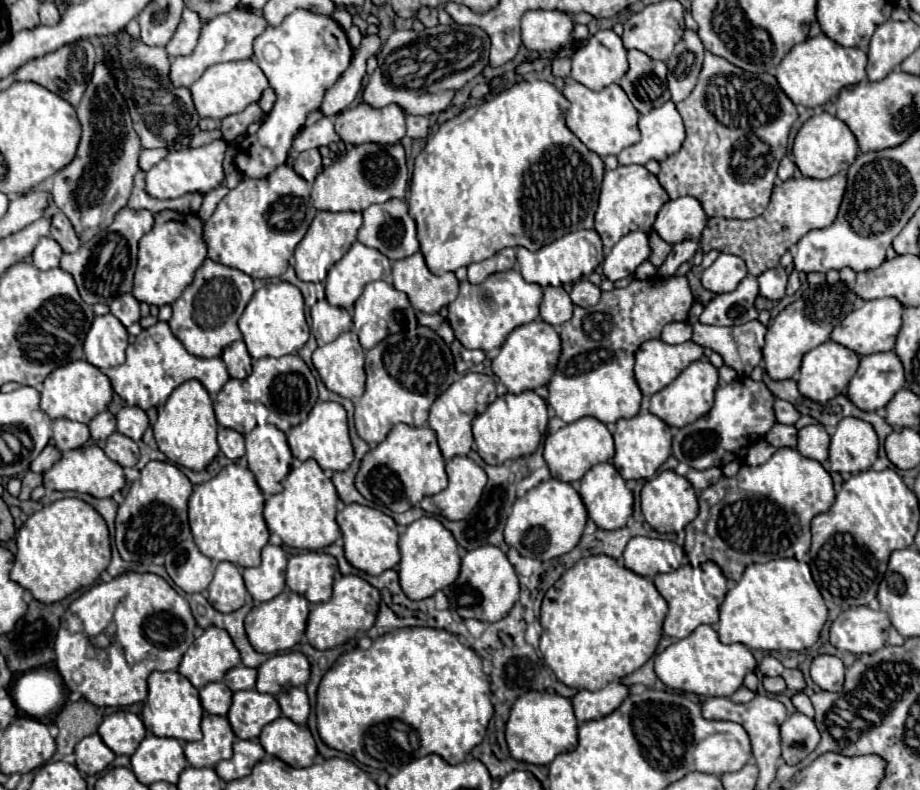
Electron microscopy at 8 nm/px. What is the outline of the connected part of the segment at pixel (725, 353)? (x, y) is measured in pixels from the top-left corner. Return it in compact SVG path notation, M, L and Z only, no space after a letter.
M758 320L740 326L706 326L696 322L692 340L704 348L712 348L732 366L738 376L748 376L762 360L766 326Z

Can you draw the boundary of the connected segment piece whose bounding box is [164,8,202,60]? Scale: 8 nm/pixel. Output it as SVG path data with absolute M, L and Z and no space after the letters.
M184 8L182 20L180 20L180 24L176 28L176 34L164 46L170 60L178 58L178 56L188 56L194 50L194 46L198 42L198 36L200 36L200 28L202 28L202 22L200 22L198 14L192 12L190 8Z

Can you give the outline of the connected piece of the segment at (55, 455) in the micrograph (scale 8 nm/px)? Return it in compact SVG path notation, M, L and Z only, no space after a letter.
M46 446L46 448L38 454L38 458L30 464L30 470L42 474L42 472L46 472L54 462L58 462L58 458L60 458L60 452L58 452L54 446Z

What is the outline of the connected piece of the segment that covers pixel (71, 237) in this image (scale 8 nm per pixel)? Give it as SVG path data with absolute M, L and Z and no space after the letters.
M56 212L52 216L52 228L50 228L50 236L62 246L64 252L76 252L80 248L80 240L70 224L70 220L66 218L66 214Z

